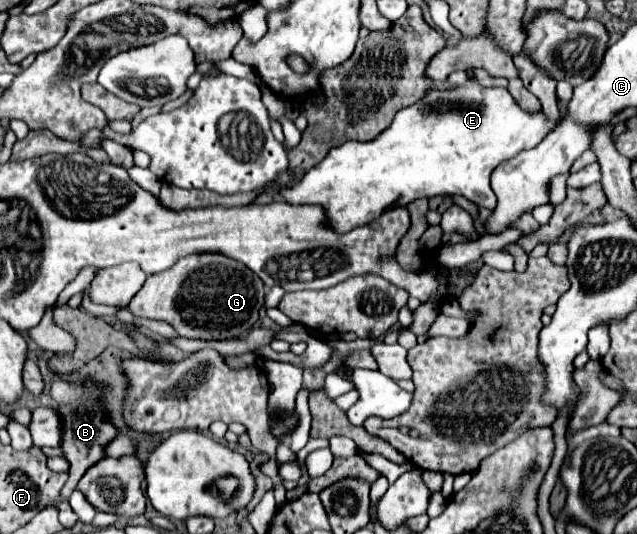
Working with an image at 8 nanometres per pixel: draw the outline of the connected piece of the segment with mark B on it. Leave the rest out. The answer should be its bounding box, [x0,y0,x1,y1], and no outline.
[51,375,117,497]

